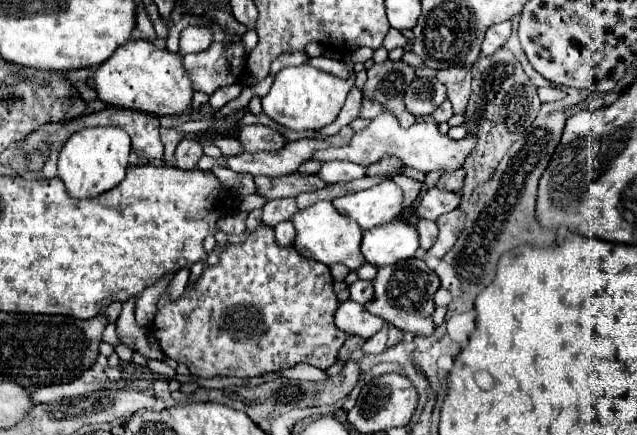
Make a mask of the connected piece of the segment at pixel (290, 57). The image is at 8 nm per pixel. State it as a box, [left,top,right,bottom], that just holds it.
[269,52,307,76]

